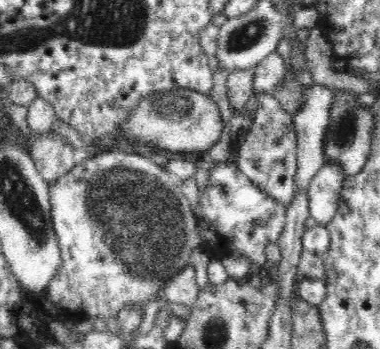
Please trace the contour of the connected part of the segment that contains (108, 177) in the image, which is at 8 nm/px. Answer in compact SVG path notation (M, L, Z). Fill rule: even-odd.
M116 148L107 150L93 157L85 158L65 176L61 176L55 182L51 182L48 190L54 234L57 236L58 246L61 250L62 264L46 287L44 295L63 314L67 323L72 322L74 324L82 320L90 320L94 324L103 324L105 320L116 318L125 305L128 305L129 308L141 308L141 305L145 305L147 301L154 301L155 297L159 297L159 291L166 286L165 283L169 279L173 279L181 269L190 265L191 253L197 247L203 248L201 234L199 234L197 227L197 218L191 211L187 198L177 188L176 181L163 170L159 162L155 161L153 157L142 157L136 153L129 154Z

